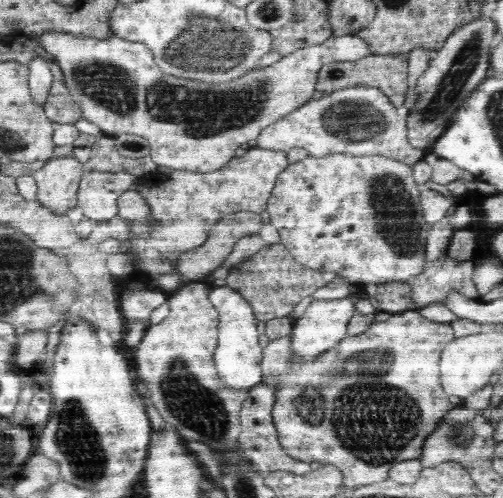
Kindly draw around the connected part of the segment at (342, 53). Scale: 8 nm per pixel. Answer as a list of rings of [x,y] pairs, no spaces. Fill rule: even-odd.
[[[45,30],[38,39],[38,45],[43,47],[49,55],[53,55],[53,59],[59,67],[61,67],[64,77],[63,82],[67,86],[73,101],[77,103],[77,105],[80,105],[83,118],[91,121],[91,123],[94,123],[97,127],[101,128],[101,131],[103,131],[105,135],[109,135],[109,133],[111,133],[111,135],[131,133],[131,135],[145,137],[145,139],[149,141],[149,145],[151,145],[151,159],[155,162],[155,164],[157,164],[157,166],[167,166],[167,168],[171,168],[172,170],[187,169],[187,171],[199,171],[201,174],[221,170],[221,167],[223,167],[225,163],[230,163],[232,161],[231,159],[235,157],[235,151],[237,151],[241,145],[248,143],[248,141],[251,140],[257,140],[260,137],[261,131],[263,131],[265,127],[269,127],[269,125],[275,123],[275,121],[283,119],[285,115],[289,115],[289,113],[295,111],[295,109],[299,109],[299,107],[301,107],[304,103],[307,103],[307,101],[318,96],[315,85],[317,85],[316,81],[318,79],[319,70],[325,64],[336,61],[352,62],[371,55],[369,44],[367,44],[365,40],[361,39],[361,37],[355,34],[343,36],[334,35],[332,38],[324,41],[323,43],[309,45],[309,47],[305,47],[303,49],[297,49],[297,51],[293,51],[291,55],[280,58],[277,63],[273,63],[273,65],[269,65],[264,68],[260,67],[259,69],[255,69],[255,71],[249,71],[249,73],[245,73],[245,75],[241,75],[239,79],[233,79],[233,81],[229,81],[229,83],[205,83],[204,81],[203,83],[197,83],[197,81],[187,81],[187,79],[179,79],[179,77],[166,75],[160,67],[155,65],[152,51],[144,43],[139,41],[127,41],[126,39],[121,39],[120,37],[115,36],[109,36],[105,39],[85,38],[73,36],[67,32]]]

